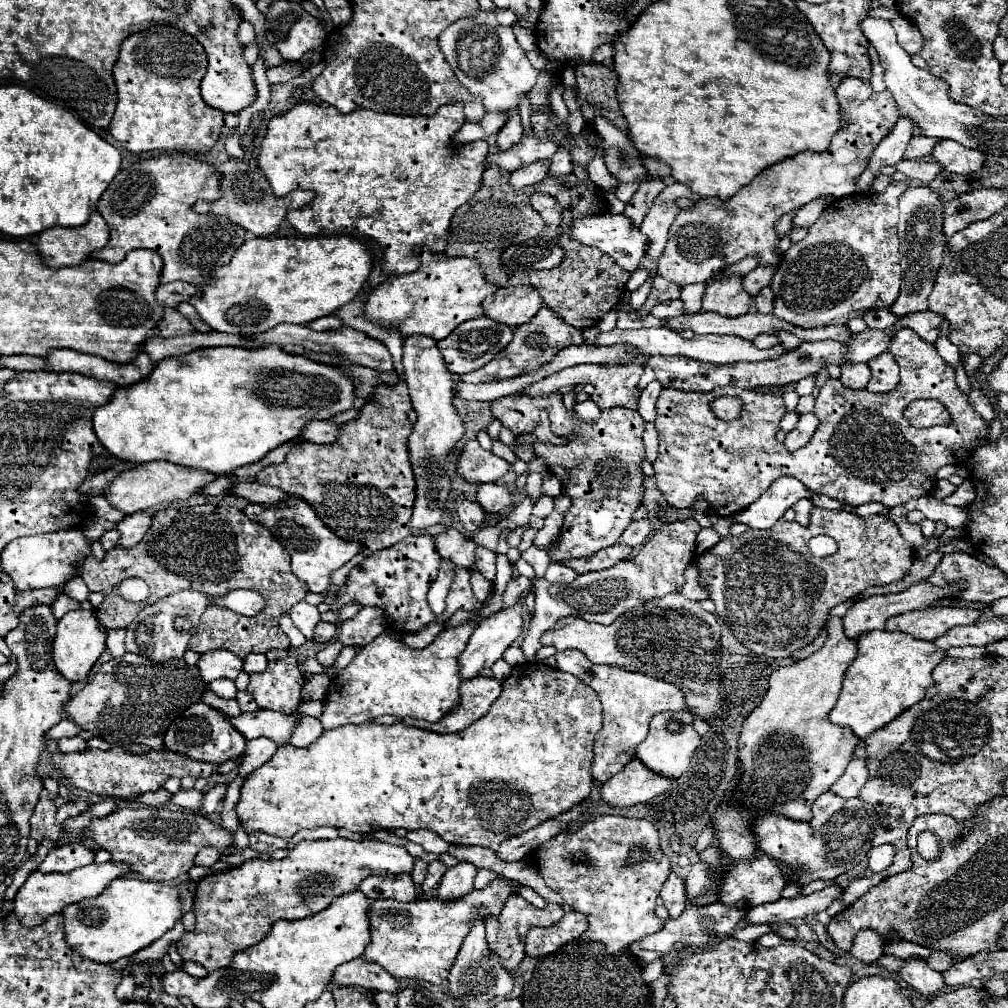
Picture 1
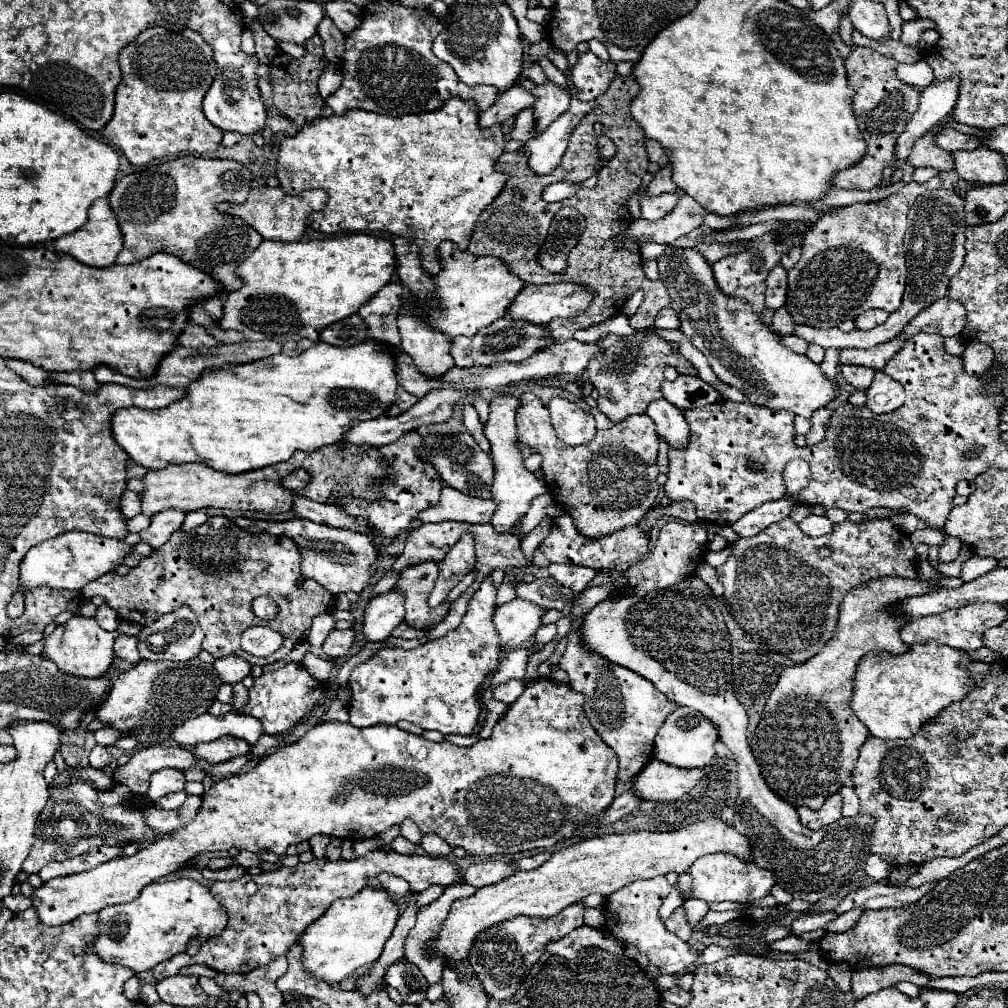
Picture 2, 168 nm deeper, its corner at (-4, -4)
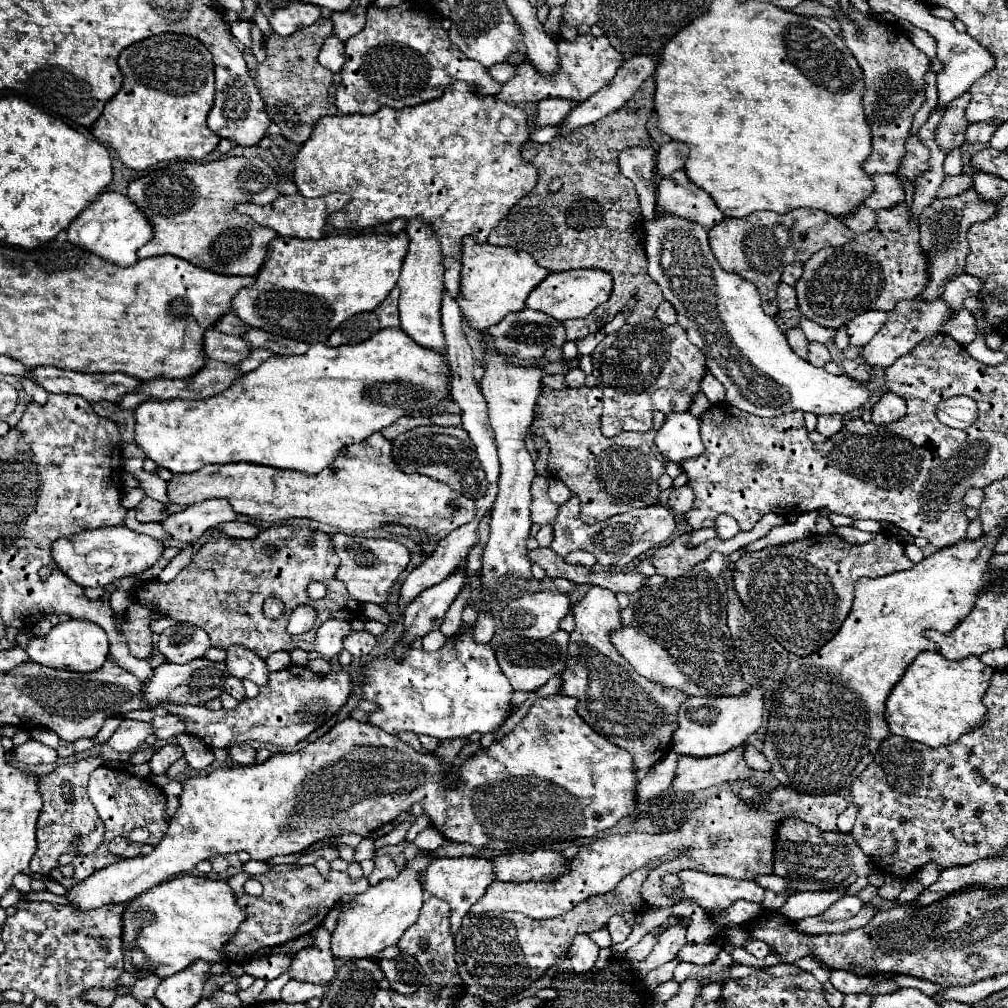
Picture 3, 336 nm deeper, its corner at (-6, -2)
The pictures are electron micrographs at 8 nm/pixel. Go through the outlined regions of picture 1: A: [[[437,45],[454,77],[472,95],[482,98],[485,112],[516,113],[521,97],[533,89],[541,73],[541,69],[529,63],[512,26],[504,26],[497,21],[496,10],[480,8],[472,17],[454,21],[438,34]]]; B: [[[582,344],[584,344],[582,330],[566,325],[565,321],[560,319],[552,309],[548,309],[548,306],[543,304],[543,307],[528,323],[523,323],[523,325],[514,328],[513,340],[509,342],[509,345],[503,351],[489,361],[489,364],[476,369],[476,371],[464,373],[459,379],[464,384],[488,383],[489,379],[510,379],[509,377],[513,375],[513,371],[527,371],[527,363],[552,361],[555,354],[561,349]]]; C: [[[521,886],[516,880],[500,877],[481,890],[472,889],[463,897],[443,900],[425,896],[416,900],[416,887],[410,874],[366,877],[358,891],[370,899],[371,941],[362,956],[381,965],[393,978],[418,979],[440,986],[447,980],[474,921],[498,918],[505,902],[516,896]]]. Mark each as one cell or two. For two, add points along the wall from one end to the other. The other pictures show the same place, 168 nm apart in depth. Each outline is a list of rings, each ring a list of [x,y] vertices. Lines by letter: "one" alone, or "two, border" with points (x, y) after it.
A: one
B: one
C: two, border (370, 900), (375, 898), (396, 899), (402, 902), (416, 900)

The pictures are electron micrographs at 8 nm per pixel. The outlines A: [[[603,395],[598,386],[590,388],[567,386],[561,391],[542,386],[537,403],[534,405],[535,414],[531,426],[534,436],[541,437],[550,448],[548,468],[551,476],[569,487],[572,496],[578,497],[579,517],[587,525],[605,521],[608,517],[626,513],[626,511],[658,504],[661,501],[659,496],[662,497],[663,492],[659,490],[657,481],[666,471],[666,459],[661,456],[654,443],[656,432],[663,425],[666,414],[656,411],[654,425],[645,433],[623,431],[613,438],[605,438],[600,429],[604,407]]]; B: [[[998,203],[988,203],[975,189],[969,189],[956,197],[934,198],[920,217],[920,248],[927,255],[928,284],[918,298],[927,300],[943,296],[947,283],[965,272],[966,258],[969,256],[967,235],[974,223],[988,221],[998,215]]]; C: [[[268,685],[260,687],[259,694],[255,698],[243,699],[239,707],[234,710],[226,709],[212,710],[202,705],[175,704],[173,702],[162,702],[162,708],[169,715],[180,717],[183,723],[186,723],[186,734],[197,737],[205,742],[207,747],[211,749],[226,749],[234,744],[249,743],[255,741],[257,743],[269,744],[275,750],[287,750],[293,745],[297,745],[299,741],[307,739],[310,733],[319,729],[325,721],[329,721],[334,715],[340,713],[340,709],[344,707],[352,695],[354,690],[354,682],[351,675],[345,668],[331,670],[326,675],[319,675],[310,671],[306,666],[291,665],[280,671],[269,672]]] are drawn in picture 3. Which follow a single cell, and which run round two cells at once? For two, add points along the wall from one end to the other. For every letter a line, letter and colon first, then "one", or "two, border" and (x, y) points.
A: one
B: one
C: one

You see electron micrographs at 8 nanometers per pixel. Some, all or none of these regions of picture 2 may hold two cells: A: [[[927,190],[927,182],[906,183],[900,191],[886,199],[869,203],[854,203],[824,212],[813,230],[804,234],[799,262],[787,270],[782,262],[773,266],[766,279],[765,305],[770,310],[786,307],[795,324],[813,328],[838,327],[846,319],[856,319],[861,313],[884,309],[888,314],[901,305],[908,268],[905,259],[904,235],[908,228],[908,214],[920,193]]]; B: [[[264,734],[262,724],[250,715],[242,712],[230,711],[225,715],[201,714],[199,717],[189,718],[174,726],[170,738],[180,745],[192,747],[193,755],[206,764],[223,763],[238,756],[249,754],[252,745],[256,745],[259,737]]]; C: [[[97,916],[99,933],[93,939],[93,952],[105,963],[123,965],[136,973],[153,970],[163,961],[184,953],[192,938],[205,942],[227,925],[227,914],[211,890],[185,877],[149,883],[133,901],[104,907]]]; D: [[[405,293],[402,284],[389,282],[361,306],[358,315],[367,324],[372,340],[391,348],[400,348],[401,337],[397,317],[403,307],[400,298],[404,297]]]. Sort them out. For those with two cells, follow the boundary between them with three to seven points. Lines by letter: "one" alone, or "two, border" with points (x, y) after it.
A: two, border (788, 270), (786, 288), (784, 305)
B: two, border (250, 746), (242, 738), (223, 735), (212, 740), (201, 741), (192, 747)
C: one
D: one

